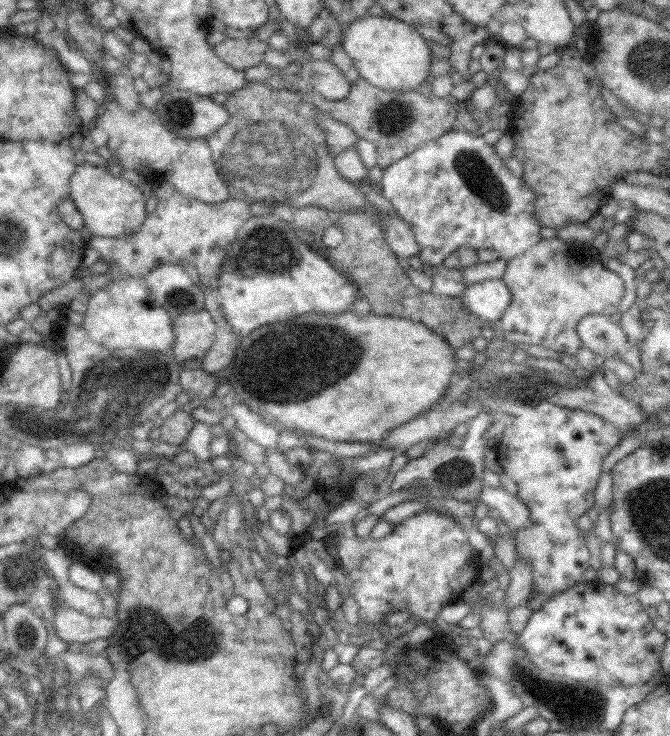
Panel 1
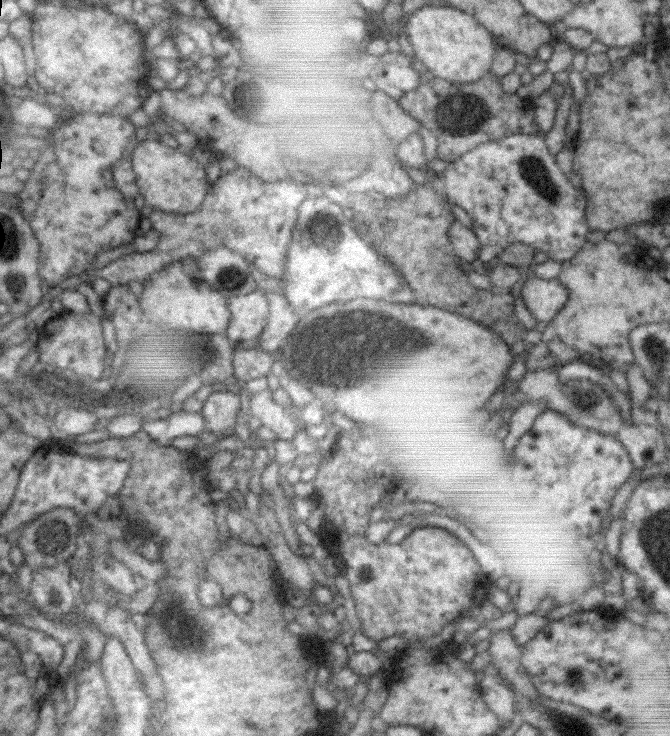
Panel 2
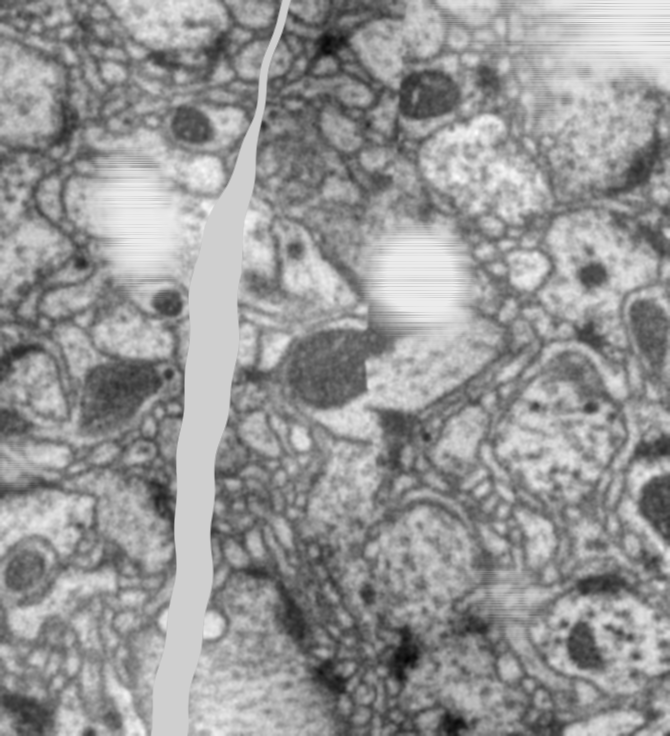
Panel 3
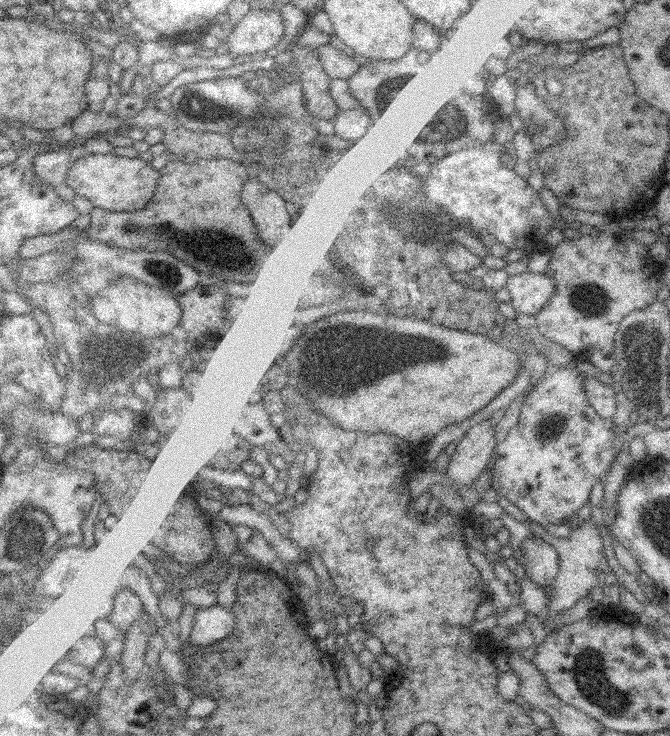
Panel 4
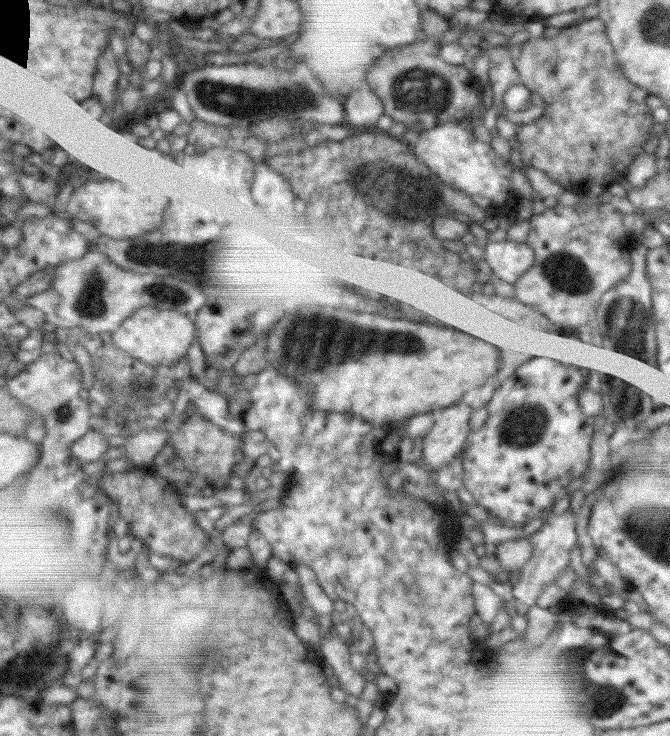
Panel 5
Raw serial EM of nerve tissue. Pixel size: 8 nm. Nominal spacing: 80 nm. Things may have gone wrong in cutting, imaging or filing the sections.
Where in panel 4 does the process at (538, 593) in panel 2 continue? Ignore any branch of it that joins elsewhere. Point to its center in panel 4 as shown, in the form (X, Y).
(540, 560)

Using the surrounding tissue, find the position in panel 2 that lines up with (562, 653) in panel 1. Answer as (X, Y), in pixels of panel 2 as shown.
(561, 676)

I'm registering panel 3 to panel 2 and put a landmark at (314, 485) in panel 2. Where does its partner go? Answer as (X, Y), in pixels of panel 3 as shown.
(310, 510)

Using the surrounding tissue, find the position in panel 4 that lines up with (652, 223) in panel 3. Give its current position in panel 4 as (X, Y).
(653, 251)

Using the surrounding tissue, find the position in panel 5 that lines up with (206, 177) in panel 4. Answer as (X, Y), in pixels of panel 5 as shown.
(218, 172)

